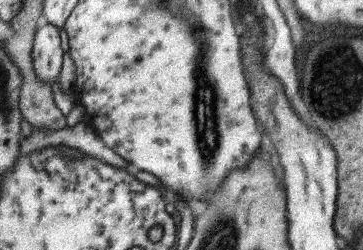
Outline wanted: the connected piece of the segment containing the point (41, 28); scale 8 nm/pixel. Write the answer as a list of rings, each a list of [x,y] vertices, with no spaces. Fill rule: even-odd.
[[[42,20],[34,31],[30,59],[35,77],[45,85],[53,85],[62,65],[59,31]]]

